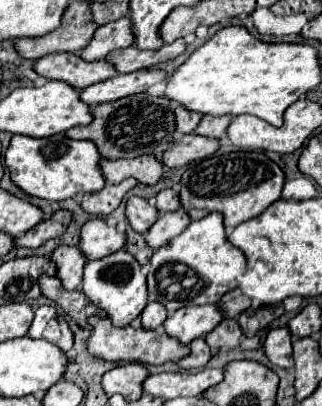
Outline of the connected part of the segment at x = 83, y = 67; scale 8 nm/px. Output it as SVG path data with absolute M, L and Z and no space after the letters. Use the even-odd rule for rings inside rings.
M69 52L47 54L35 62L33 70L47 80L61 80L77 90L83 90L91 84L97 84L117 74L113 66L105 60L83 62L77 54Z

